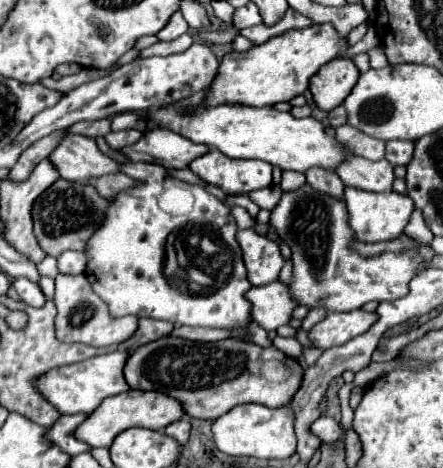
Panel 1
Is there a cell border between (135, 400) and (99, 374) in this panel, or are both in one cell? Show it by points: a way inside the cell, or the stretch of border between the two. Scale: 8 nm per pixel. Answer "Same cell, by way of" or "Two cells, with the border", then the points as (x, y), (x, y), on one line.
Two cells, with the border (88, 414), (91, 414), (103, 399), (114, 397), (119, 393), (130, 390)

